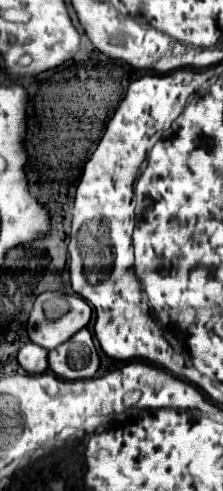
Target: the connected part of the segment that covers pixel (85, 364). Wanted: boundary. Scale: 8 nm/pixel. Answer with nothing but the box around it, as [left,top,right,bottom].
[48,328,100,380]

